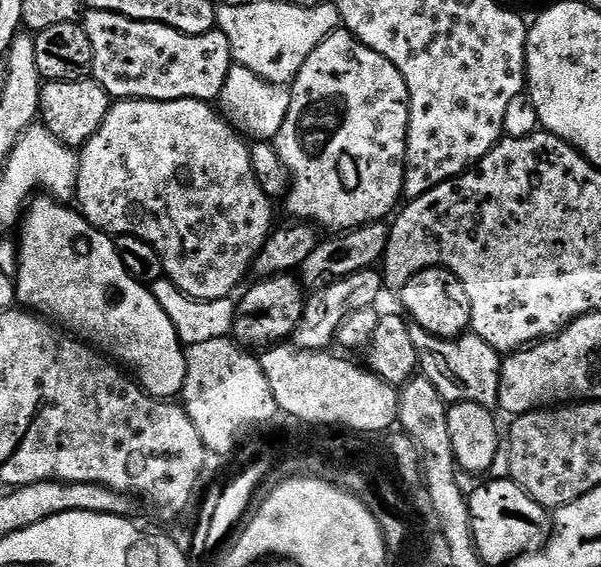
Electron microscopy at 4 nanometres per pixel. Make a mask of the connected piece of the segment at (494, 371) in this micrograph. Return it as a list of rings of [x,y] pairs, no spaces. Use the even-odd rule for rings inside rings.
[[[414,324],[409,328],[409,336],[413,336],[413,344],[417,348],[422,377],[428,378],[433,384],[433,388],[437,388],[437,392],[441,392],[444,402],[448,404],[476,402],[488,408],[498,407],[503,358],[496,350],[489,348],[489,344],[485,344],[485,340],[481,340],[470,332],[464,334],[462,338],[438,338],[425,332],[425,328]]]

